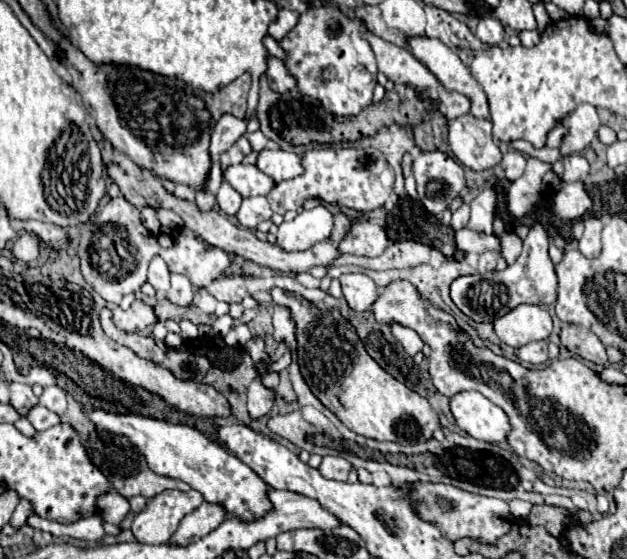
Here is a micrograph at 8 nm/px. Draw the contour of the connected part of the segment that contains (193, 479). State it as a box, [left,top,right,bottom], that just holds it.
[82,407,272,521]

